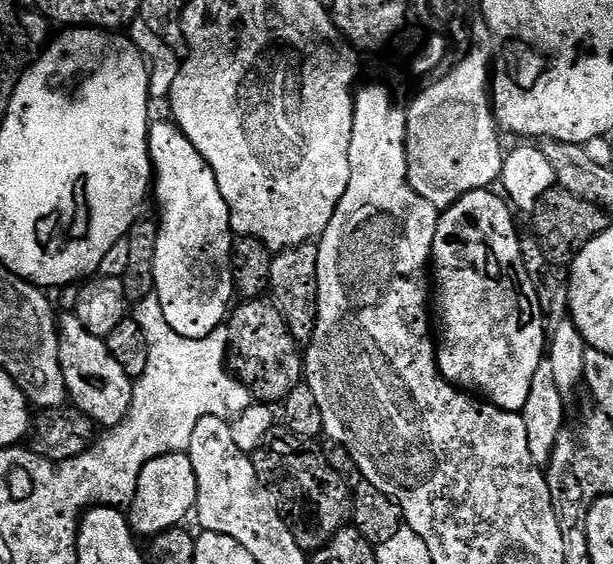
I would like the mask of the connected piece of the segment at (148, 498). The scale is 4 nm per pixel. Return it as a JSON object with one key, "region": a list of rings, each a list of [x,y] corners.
{"region":[[[187,453],[163,454],[150,460],[142,468],[138,476],[136,494],[132,497],[132,504],[127,511],[128,524],[133,535],[151,536],[161,534],[181,525],[184,517],[191,515],[196,509],[196,477],[194,464],[190,464]]]}

